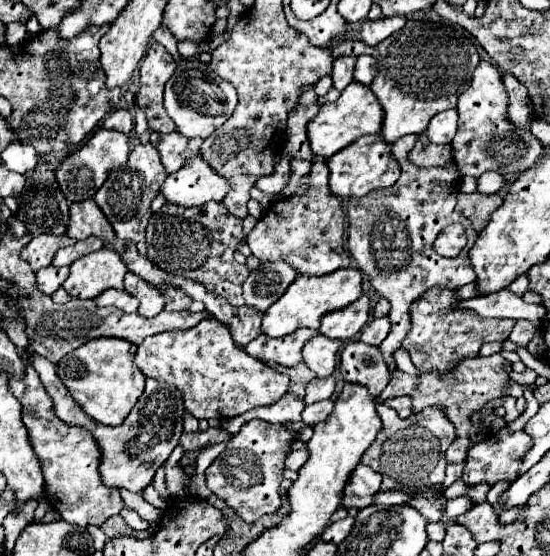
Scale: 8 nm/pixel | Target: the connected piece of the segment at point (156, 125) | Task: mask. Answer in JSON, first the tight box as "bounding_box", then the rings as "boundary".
{"bounding_box":[136,41,176,133],"boundary":[[[152,41],[146,57],[140,63],[140,91],[136,95],[136,107],[144,111],[148,127],[158,133],[172,133],[176,127],[162,105],[162,93],[166,81],[174,75],[176,61],[164,45]]]}

